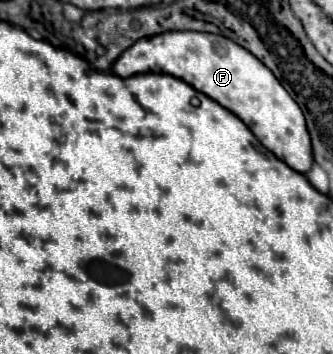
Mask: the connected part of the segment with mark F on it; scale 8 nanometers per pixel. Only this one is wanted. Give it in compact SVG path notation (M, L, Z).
M163 32L141 38L113 62L111 70L121 78L143 72L171 74L239 116L269 152L297 172L305 172L313 164L311 140L301 108L261 60L225 36L209 32Z

